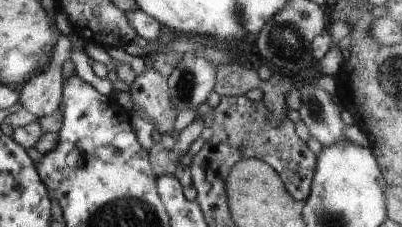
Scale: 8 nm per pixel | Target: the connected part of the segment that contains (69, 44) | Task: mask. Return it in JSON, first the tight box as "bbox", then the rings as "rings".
{"bbox":[19,33,73,120],"rings":[[[61,33],[48,69],[29,79],[19,91],[20,105],[36,120],[51,116],[60,109],[64,80],[62,66],[73,53],[73,41]]]}

